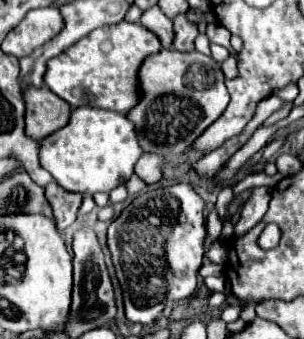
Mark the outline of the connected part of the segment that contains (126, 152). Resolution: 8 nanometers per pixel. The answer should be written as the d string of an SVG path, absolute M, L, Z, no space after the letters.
M81 106L65 128L41 140L41 166L69 192L95 194L111 192L115 186L125 184L133 176L133 166L143 154L133 122L111 110Z

